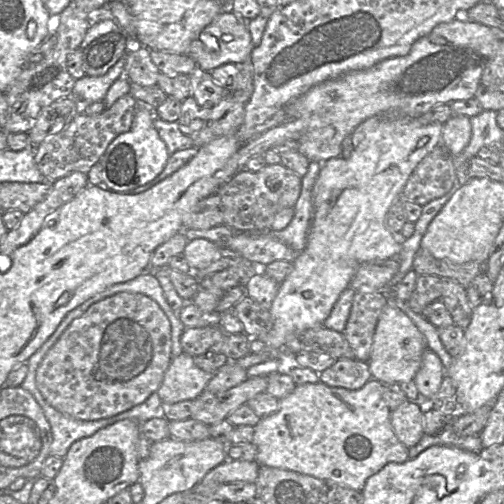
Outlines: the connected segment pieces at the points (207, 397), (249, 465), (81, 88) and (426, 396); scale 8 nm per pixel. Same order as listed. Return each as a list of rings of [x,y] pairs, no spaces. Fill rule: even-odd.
[[[267,376],[248,378],[243,383],[223,392],[204,390],[193,400],[191,418],[207,426],[227,419],[230,413],[255,395],[266,392]]]
[[[230,460],[210,470],[200,481],[204,486],[217,486],[233,482],[255,483],[259,464],[256,461]]]
[[[126,54],[123,55],[109,70],[102,76],[88,76],[76,80],[72,90],[74,97],[80,105],[103,101],[110,86],[124,74]]]
[[[427,348],[422,355],[421,366],[414,377],[420,398],[427,401],[435,395],[445,377],[445,368],[438,355]]]

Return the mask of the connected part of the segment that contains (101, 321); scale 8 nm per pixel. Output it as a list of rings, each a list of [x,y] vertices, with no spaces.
[[[120,292],[94,303],[82,316],[72,321],[72,323],[62,333],[57,342],[50,348],[39,364],[36,371],[36,384],[45,401],[57,411],[74,419],[96,421],[125,412],[144,402],[152,393],[157,392],[171,362],[171,324],[163,310],[160,308],[157,302],[147,295]]]

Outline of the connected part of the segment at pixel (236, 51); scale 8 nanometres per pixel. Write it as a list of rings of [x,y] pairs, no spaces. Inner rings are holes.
[[[225,8],[191,42],[187,54],[193,58],[197,66],[206,71],[226,63],[240,64],[249,60],[254,46],[248,21],[229,8]]]

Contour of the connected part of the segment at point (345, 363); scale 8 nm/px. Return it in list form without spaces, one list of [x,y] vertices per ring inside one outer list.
[[[338,359],[331,367],[319,374],[320,381],[331,387],[358,390],[372,378],[367,362],[353,359]]]

